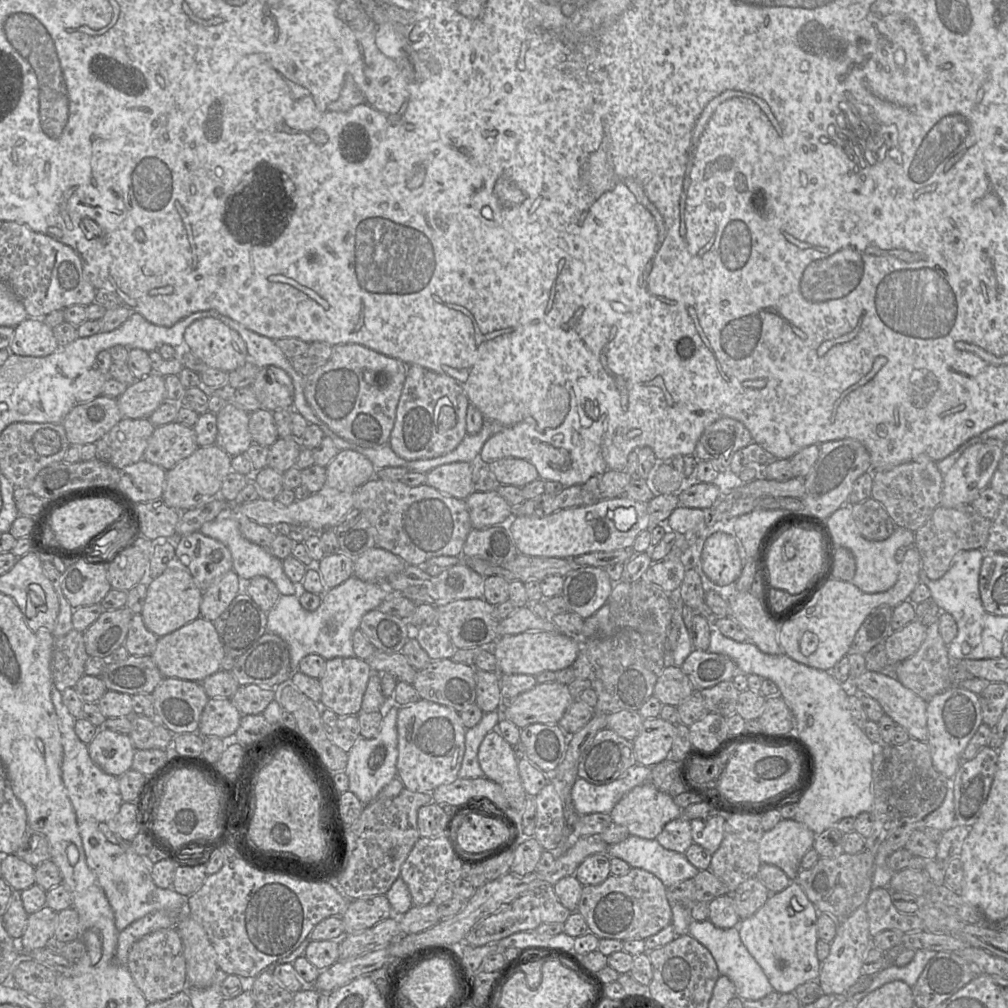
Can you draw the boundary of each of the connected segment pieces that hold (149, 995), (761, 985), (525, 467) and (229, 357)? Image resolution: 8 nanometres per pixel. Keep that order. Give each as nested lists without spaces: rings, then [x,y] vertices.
[[[176,927],[144,935],[129,950],[127,968],[148,1003],[171,998],[187,988],[183,943]]]
[[[708,919],[701,922],[691,921],[688,934],[709,950],[716,962],[719,974],[731,980],[735,986],[736,996],[743,1001],[757,1001],[774,991],[762,968],[743,945],[738,927],[720,929]]]
[[[506,457],[487,465],[500,485],[513,485],[522,488],[539,478],[535,466],[525,459]]]
[[[213,317],[197,319],[186,328],[181,350],[191,352],[208,368],[228,373],[249,360],[239,333]]]

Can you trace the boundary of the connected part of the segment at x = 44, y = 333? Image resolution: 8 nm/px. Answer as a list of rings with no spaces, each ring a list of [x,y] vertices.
[[[28,317],[14,328],[8,349],[15,355],[43,357],[52,354],[57,347],[53,329],[41,318]]]

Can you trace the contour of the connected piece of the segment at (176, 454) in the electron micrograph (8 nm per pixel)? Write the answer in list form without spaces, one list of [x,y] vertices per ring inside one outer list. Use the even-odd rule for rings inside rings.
[[[173,421],[155,427],[148,439],[143,459],[168,471],[198,447],[193,427]]]

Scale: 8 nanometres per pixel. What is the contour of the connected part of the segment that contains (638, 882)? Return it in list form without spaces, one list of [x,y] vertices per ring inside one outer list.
[[[631,868],[623,876],[610,874],[600,884],[583,886],[576,911],[583,916],[589,932],[599,939],[645,940],[672,921],[666,887],[655,875],[640,868]]]

